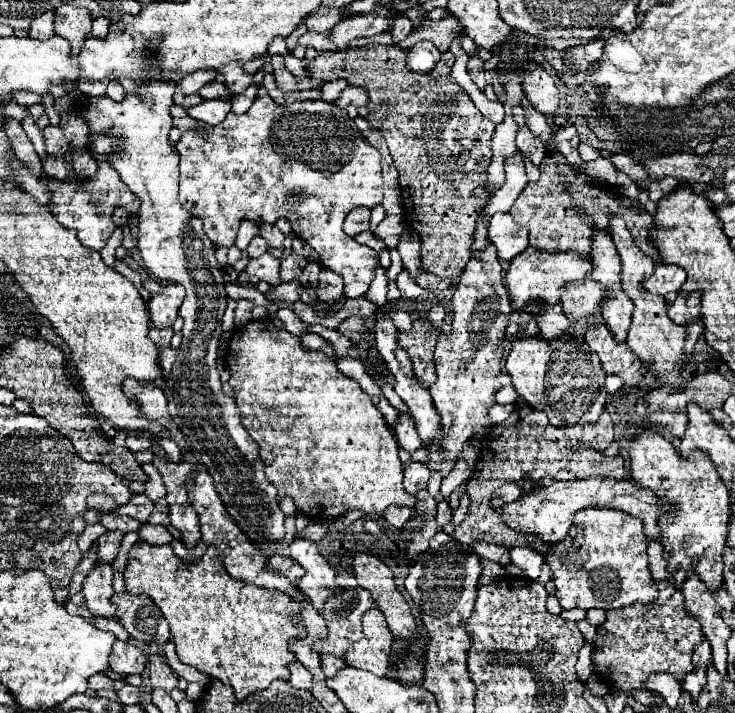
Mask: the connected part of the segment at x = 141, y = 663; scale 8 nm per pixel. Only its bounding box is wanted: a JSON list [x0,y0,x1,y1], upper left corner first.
[109,641,145,677]

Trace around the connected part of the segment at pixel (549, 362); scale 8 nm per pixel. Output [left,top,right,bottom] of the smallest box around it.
[507,335,607,427]

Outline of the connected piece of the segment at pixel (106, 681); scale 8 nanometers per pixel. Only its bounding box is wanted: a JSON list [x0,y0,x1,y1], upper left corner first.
[89,673,113,691]

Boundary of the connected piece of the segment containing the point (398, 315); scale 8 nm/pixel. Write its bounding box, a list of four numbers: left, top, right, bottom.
[391,311,411,333]

